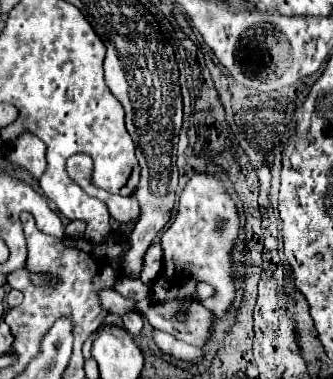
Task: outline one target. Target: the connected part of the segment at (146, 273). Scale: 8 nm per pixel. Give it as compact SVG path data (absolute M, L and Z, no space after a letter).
M154 244L143 255L142 282L152 284L163 269L162 247Z

